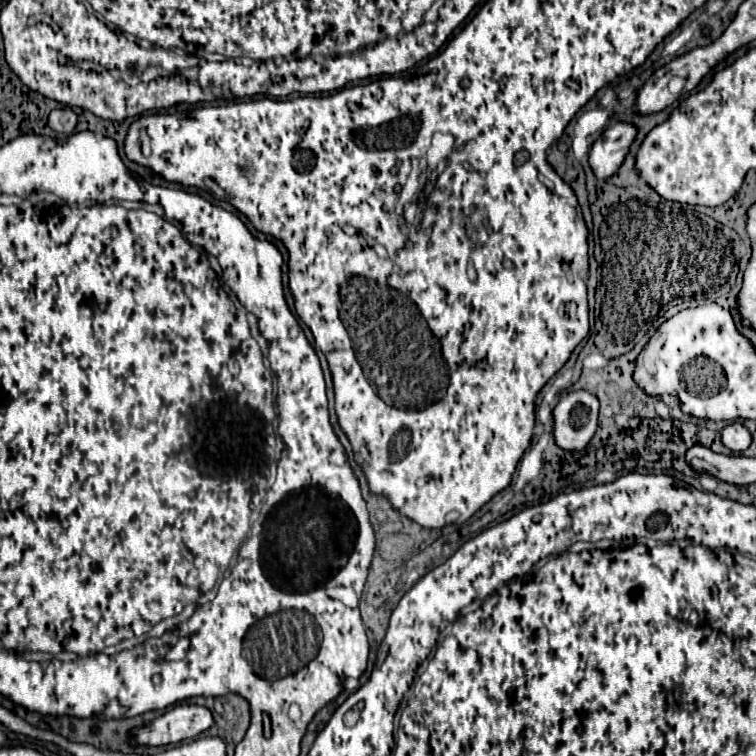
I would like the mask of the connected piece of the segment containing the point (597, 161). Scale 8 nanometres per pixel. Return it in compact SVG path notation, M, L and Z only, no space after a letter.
M615 121L601 133L589 151L589 165L595 171L597 179L609 179L617 173L629 155L637 131L639 129L633 123Z

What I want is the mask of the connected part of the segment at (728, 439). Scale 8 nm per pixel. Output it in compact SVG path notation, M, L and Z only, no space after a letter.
M729 423L723 433L723 445L729 447L731 451L745 451L751 445L751 433L745 429L743 423Z

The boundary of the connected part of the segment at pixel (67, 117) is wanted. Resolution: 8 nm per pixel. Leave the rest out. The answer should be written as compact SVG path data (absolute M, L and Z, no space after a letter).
M63 107L63 109L55 109L51 111L49 115L49 127L57 133L73 133L77 125L77 115L69 109L69 107Z

